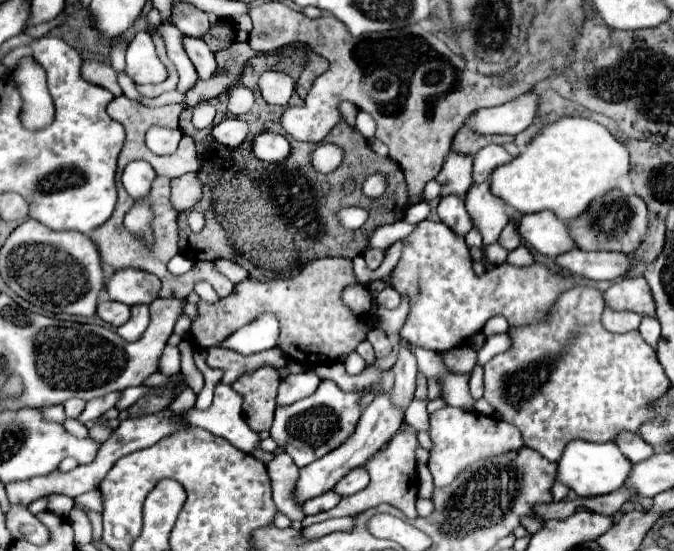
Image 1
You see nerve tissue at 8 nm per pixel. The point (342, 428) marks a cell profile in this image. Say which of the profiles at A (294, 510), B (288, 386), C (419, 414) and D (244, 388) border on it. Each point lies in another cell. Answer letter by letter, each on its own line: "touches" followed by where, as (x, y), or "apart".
A: touches (293, 459)
B: touches (303, 398)
C: apart
D: touches (273, 417)

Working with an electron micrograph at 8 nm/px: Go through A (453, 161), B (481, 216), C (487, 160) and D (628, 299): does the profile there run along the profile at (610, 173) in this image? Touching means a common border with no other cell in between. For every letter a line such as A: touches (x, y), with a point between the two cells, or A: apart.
A: apart
B: touches (495, 195)
C: touches (497, 166)
D: apart

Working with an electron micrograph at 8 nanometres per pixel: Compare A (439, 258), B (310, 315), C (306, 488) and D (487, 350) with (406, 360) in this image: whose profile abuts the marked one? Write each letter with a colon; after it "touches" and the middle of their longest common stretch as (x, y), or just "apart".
A: touches (406, 339)
B: apart
C: touches (394, 403)
D: apart

